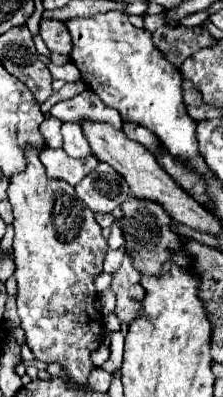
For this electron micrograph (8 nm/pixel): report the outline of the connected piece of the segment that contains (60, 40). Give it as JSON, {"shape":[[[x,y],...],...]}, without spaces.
{"shape":[[[41,19],[41,33],[39,35],[43,37],[43,41],[51,53],[63,53],[63,55],[71,53],[73,43],[71,43],[71,35],[69,35],[65,23]]]}

